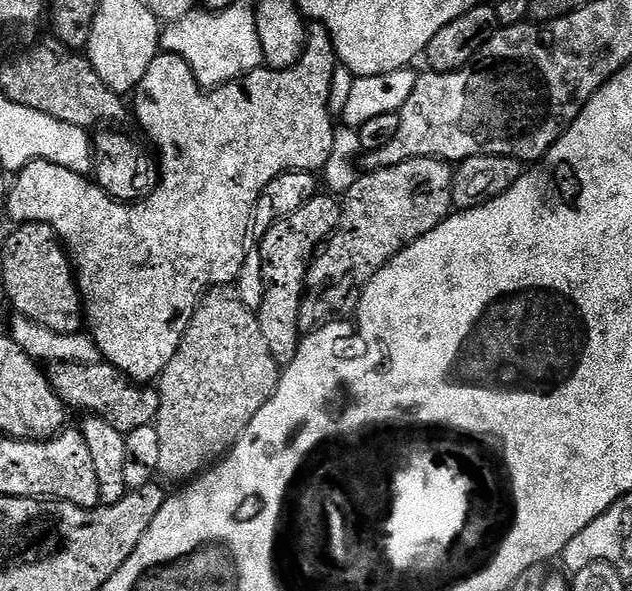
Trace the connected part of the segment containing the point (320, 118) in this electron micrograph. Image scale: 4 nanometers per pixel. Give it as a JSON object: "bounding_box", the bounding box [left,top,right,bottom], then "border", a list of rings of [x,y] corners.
{"bounding_box":[31,28,338,384],"border":[[[323,28],[311,31],[304,55],[290,68],[252,70],[249,74],[244,74],[240,78],[228,82],[225,86],[205,90],[202,89],[199,78],[185,58],[171,52],[161,52],[156,55],[150,72],[146,72],[146,76],[142,76],[140,85],[134,91],[134,99],[136,98],[134,118],[136,114],[136,118],[145,132],[152,137],[151,145],[158,151],[158,161],[162,171],[160,184],[151,196],[141,198],[138,202],[118,202],[101,188],[99,182],[93,180],[88,174],[78,173],[77,170],[62,166],[31,171],[31,173],[33,172],[31,221],[45,222],[46,225],[52,226],[56,230],[57,236],[64,243],[74,263],[74,273],[82,295],[87,329],[96,338],[103,357],[127,374],[129,379],[140,384],[151,383],[148,382],[151,378],[152,381],[159,379],[166,364],[170,364],[170,360],[174,360],[174,352],[178,352],[184,333],[192,327],[192,314],[200,305],[201,298],[209,290],[227,287],[239,279],[244,262],[248,258],[250,249],[248,233],[251,235],[254,230],[256,205],[266,186],[278,175],[291,170],[323,171],[324,165],[328,163],[336,147],[338,126],[337,123],[332,123],[332,81],[336,78],[336,66],[338,67],[336,47],[332,45],[331,34]]]}

